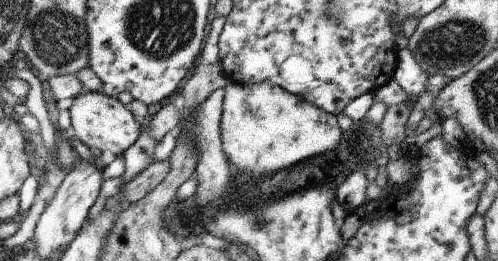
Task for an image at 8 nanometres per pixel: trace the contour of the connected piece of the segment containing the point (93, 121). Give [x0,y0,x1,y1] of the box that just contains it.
[69,92,140,157]

